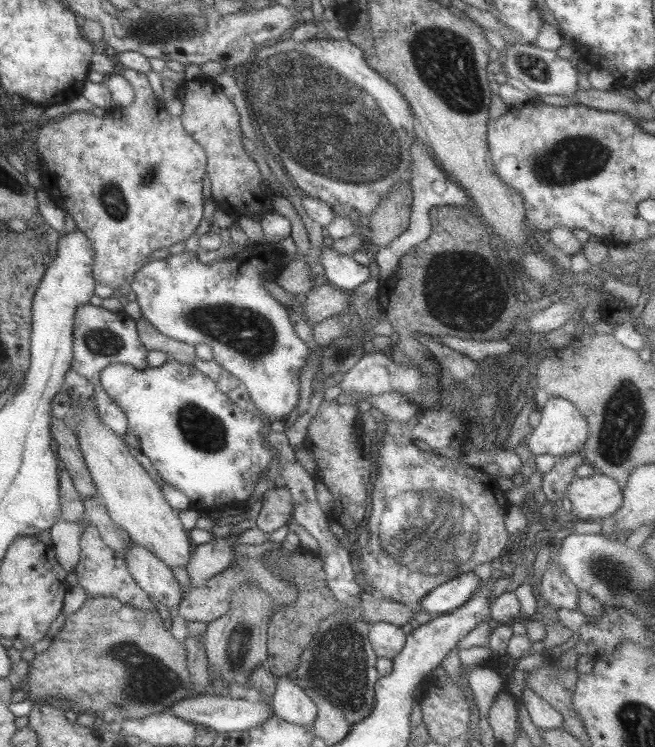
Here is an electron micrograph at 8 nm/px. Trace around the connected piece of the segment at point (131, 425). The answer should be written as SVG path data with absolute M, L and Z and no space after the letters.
M166 360L161 366L143 368L133 368L127 364L111 363L107 364L101 372L99 372L99 382L102 389L119 405L121 411L125 413L128 430L127 432L134 434L138 438L139 449L149 459L153 468L158 472L160 478L168 485L180 490L188 498L188 508L195 510L201 515L213 515L217 510L222 508L242 507L243 502L247 502L247 498L253 494L255 484L260 476L268 470L269 463L272 462L272 454L270 447L261 444L262 435L259 433L265 420L259 415L255 416L248 412L242 411L226 394L217 390L215 382L207 375L199 372L194 365L184 365L175 360Z

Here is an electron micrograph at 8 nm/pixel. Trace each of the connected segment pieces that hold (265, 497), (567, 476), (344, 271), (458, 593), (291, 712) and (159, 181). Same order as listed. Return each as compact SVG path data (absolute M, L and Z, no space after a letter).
M274 485L262 494L260 511L255 526L260 530L262 539L277 530L293 514L293 500L287 487Z
M584 453L559 457L549 472L541 474L541 490L546 498L559 503L563 498L565 488L575 478L574 468L586 463Z
M322 246L319 261L323 268L321 281L351 292L369 278L369 270L349 255L335 253L331 246Z
M465 571L443 584L436 585L419 600L419 606L431 616L446 614L465 604L471 598L471 592L479 588L479 584L481 581L473 571Z
M283 676L276 680L276 688L273 697L270 699L273 713L285 722L301 727L313 727L316 718L316 708L306 691L297 685L297 681L290 680Z
M118 67L117 71L121 76L127 79L131 88L135 90L135 98L130 105L123 107L119 104L114 104L109 109L105 110L102 118L96 117L91 114L91 111L74 111L71 113L64 113L54 119L49 119L41 123L36 129L32 130L32 142L35 142L35 147L41 153L41 160L45 162L47 174L51 178L51 184L47 186L49 195L56 201L58 207L65 213L68 213L71 219L75 222L76 228L85 234L89 240L92 250L93 260L93 280L95 283L103 286L108 286L111 290L117 292L121 284L131 282L135 273L139 271L149 259L149 255L159 248L168 248L178 242L185 241L193 233L201 227L203 220L203 196L202 191L202 178L206 173L206 154L203 148L191 138L191 135L185 132L180 117L172 116L165 111L164 107L159 106L157 99L153 97L154 92L148 83L147 77L140 72L125 68Z

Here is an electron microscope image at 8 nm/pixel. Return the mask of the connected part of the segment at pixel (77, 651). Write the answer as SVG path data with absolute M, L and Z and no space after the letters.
M89 596L78 610L69 614L59 632L52 637L51 645L43 653L35 655L29 663L25 686L16 680L16 690L25 692L32 701L44 702L47 698L75 705L74 711L101 716L111 707L119 707L120 719L141 719L145 716L167 712L175 702L182 700L190 688L186 653L183 644L177 642L163 627L163 620L156 610L137 609L113 596Z

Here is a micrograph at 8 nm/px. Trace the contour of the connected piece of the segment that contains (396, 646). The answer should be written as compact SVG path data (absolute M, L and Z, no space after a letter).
M373 622L367 630L367 638L377 657L393 660L403 649L406 634L395 624Z

